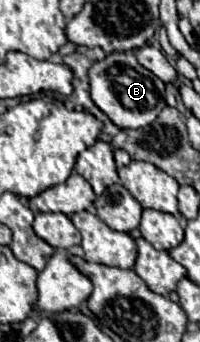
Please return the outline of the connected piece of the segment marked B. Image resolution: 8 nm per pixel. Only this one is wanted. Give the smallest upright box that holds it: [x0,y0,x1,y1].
[89,54,165,130]

